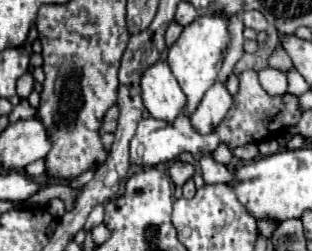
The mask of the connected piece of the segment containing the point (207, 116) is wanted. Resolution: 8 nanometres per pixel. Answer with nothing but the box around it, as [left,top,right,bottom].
[190,80,232,134]

